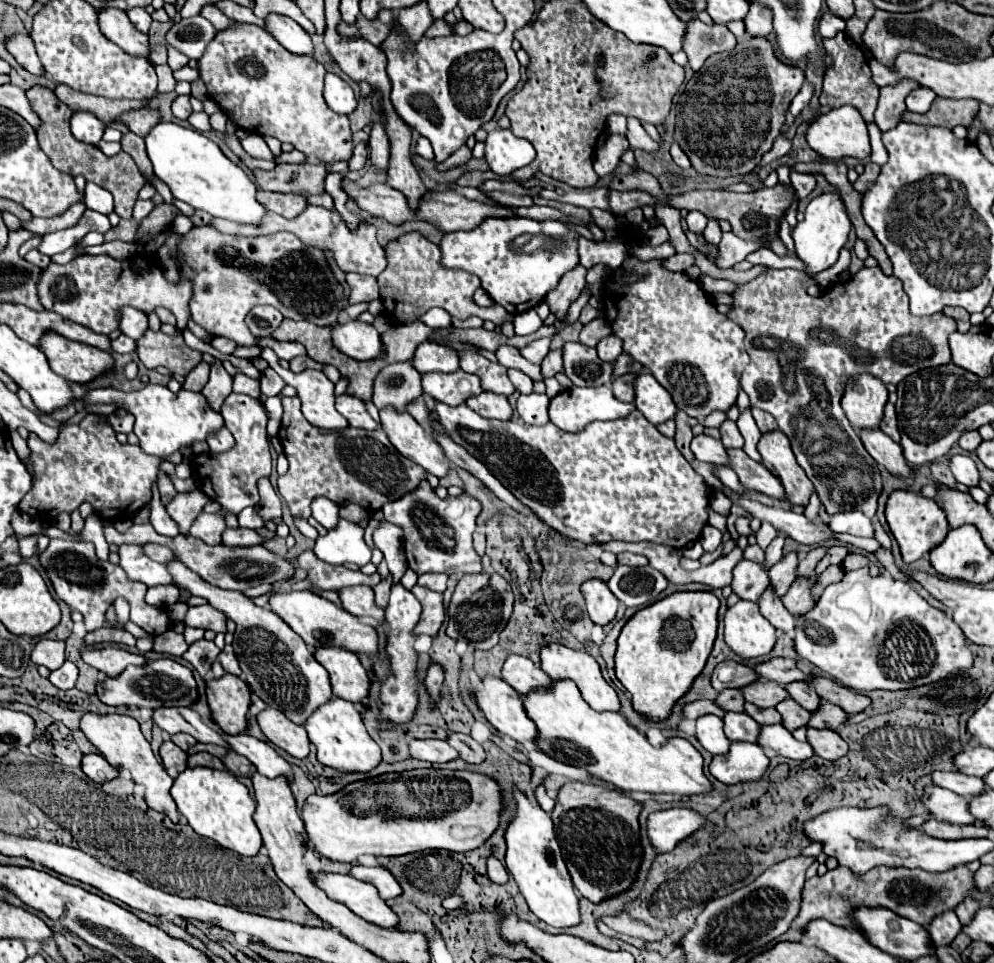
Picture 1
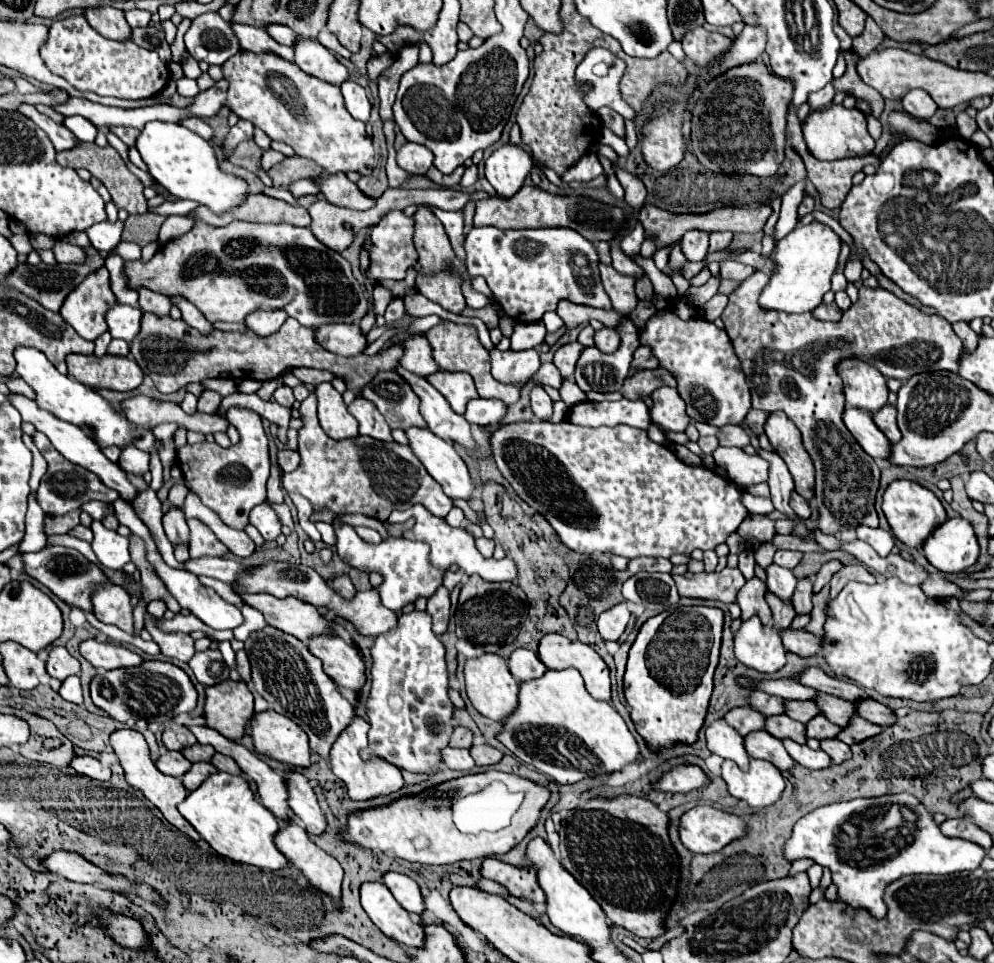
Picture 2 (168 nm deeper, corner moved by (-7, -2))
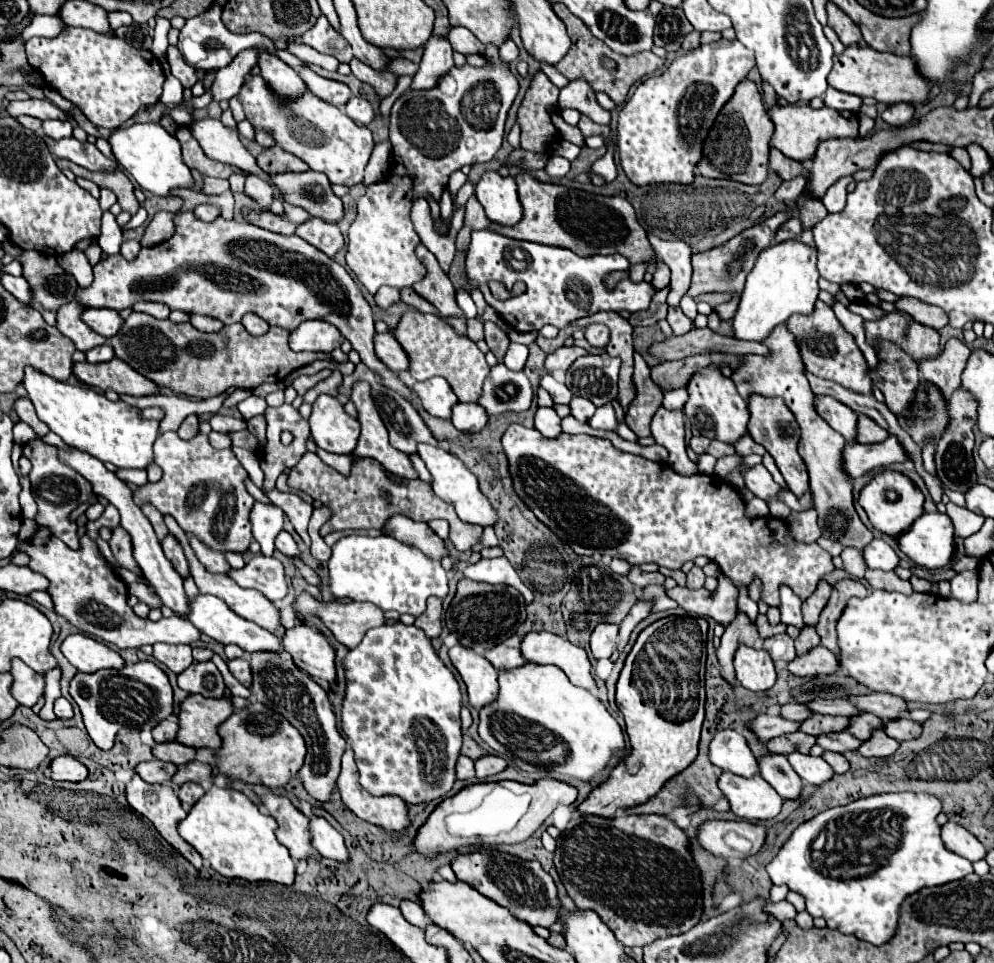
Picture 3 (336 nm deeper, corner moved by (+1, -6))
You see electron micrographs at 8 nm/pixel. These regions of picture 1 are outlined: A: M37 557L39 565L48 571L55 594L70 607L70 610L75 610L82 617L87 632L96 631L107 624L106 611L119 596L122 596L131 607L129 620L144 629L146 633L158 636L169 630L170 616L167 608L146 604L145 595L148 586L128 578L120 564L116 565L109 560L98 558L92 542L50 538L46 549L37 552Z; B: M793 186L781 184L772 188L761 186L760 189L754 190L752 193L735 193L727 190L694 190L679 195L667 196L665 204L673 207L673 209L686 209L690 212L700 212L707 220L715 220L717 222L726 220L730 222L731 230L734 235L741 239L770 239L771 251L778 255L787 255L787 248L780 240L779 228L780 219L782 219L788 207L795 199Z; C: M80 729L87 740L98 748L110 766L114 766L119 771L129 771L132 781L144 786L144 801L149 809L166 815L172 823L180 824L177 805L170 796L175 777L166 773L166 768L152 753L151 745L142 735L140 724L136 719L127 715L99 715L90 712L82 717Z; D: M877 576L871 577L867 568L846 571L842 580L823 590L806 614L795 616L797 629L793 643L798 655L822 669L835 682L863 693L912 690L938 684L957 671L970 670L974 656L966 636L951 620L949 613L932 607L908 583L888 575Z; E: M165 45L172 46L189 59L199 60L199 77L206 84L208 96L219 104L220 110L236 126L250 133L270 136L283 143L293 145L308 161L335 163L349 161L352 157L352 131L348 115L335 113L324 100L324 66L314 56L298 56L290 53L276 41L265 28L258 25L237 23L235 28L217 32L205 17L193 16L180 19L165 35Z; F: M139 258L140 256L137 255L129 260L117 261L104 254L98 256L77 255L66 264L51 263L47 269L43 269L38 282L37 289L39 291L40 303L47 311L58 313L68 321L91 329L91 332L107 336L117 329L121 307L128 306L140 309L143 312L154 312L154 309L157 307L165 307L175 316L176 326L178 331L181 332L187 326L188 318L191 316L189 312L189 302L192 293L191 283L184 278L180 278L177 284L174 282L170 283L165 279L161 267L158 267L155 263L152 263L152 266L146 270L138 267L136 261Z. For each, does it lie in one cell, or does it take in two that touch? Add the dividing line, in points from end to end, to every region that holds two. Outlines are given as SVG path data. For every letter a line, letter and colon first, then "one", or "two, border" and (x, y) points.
A: one
B: one
C: one
D: one
E: two, border (217, 32), (206, 46), (199, 59)
F: one

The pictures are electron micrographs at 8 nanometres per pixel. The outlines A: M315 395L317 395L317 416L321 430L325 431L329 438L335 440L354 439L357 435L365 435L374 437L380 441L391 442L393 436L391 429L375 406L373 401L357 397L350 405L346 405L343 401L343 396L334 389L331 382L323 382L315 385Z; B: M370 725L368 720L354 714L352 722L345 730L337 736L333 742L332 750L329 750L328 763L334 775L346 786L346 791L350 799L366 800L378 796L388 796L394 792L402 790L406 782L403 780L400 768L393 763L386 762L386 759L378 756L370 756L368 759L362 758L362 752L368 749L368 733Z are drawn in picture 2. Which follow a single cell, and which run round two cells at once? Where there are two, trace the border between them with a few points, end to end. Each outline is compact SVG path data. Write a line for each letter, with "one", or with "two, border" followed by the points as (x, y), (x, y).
A: two, border (348, 406), (346, 409), (357, 422), (357, 430), (360, 433)
B: one

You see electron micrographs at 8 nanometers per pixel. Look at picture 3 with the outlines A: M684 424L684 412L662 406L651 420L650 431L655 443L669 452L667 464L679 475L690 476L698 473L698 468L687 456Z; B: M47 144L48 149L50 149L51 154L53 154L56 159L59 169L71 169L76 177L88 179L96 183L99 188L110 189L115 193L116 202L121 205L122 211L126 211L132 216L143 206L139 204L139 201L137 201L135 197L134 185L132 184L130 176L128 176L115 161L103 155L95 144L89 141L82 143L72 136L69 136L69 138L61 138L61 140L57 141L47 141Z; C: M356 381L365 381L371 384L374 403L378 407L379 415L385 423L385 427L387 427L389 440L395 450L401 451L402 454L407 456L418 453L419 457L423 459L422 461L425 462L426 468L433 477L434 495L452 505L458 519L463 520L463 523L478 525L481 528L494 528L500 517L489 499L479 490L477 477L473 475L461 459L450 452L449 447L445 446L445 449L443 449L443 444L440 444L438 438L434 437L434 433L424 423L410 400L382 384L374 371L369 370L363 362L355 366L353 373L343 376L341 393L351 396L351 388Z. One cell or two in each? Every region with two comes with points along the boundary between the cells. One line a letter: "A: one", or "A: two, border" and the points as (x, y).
A: one
B: two, border (56, 159), (58, 157), (68, 159), (88, 170), (110, 172), (120, 169)
C: two, border (439, 444), (433, 445), (421, 442), (417, 446), (418, 452)

